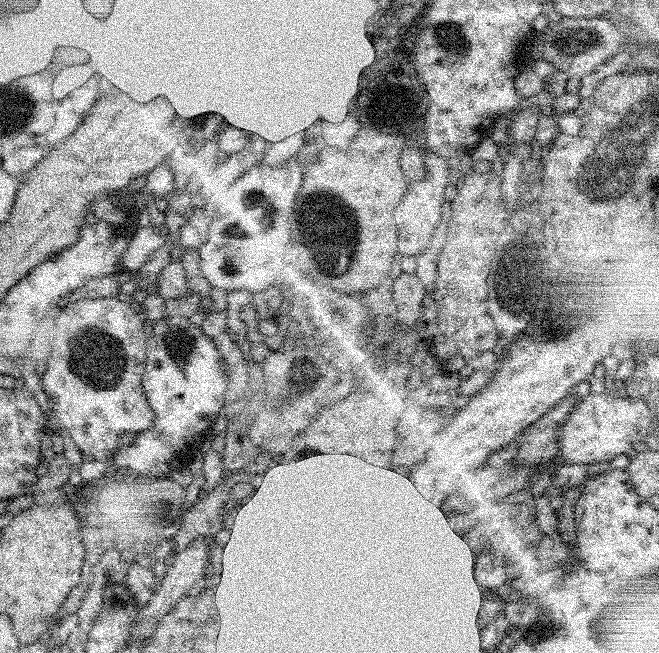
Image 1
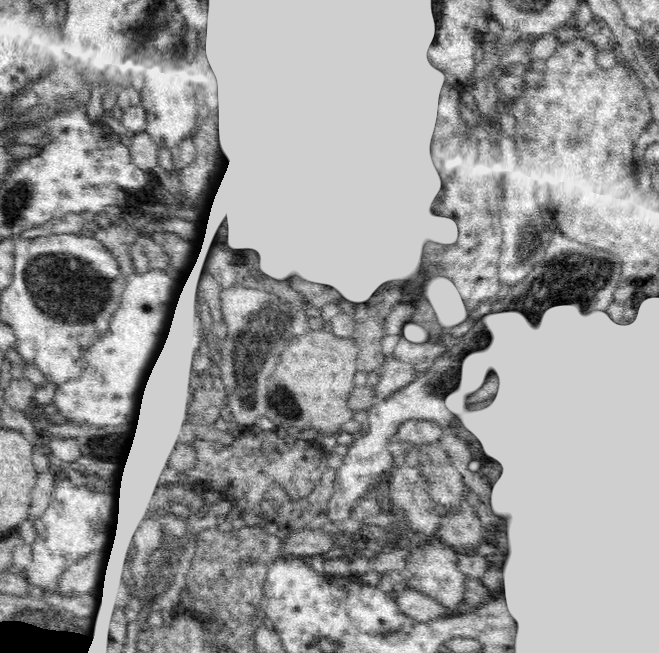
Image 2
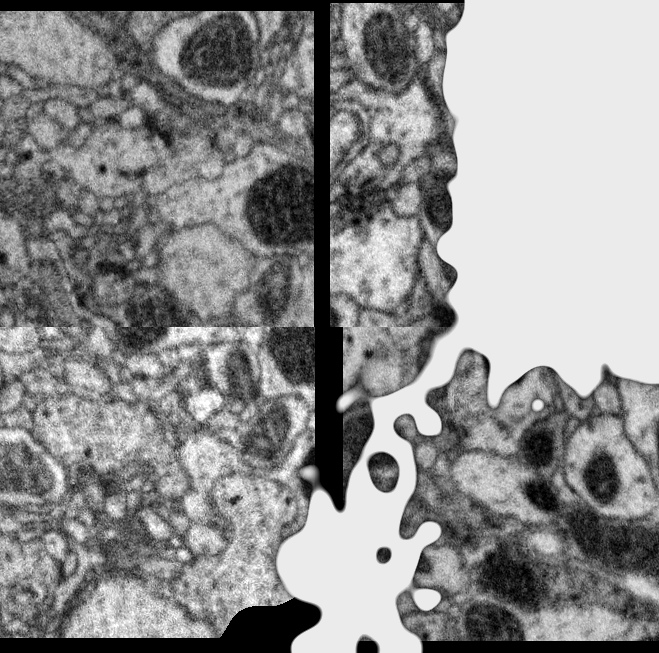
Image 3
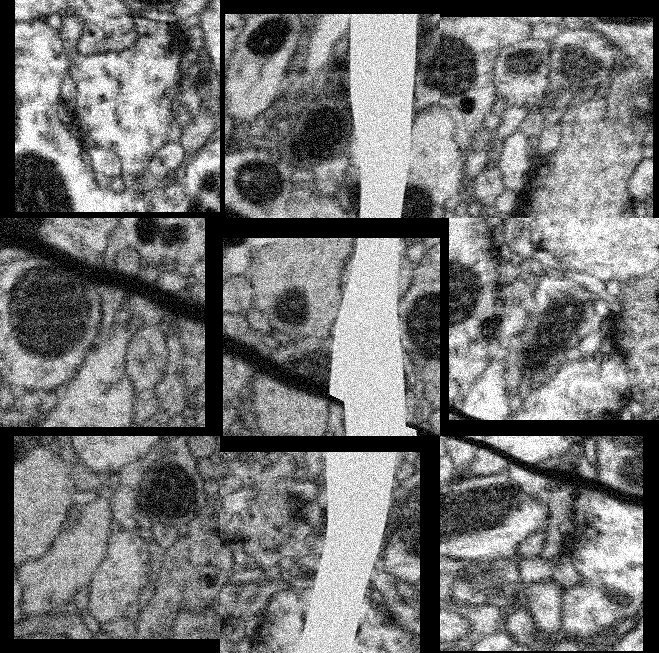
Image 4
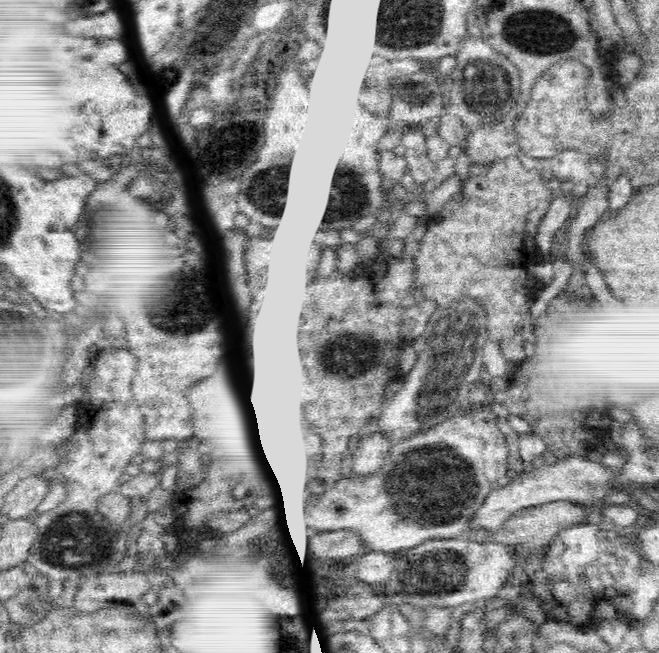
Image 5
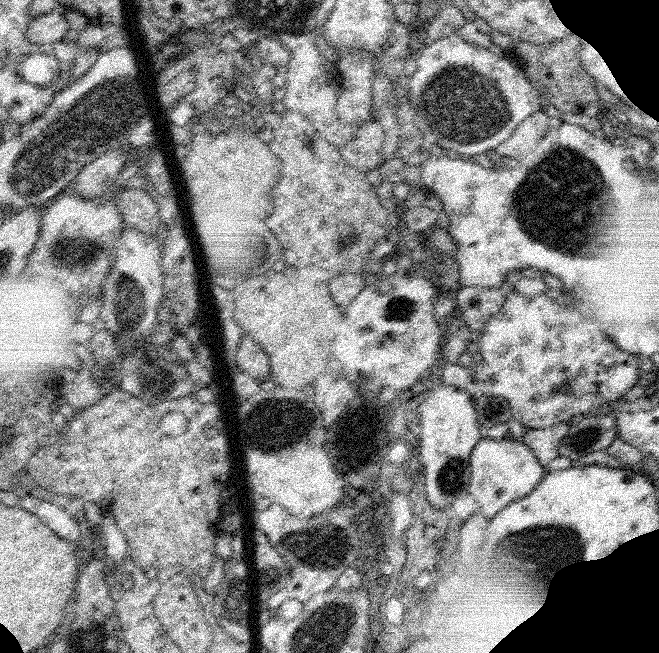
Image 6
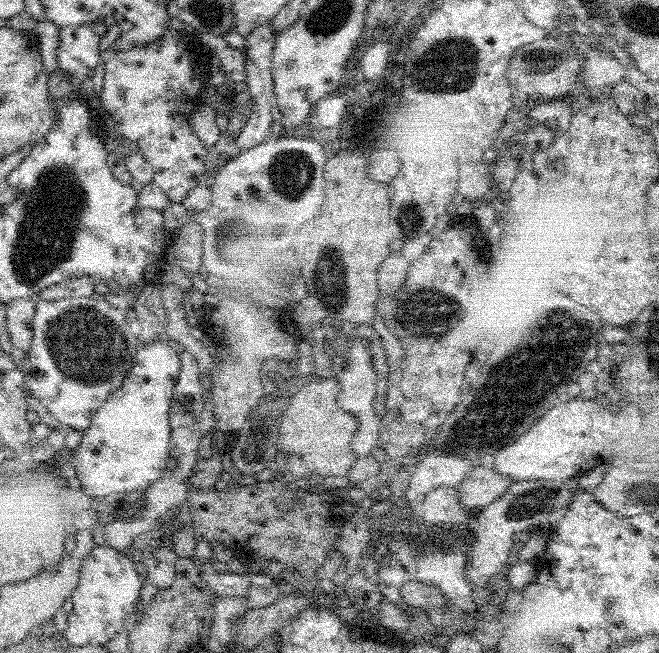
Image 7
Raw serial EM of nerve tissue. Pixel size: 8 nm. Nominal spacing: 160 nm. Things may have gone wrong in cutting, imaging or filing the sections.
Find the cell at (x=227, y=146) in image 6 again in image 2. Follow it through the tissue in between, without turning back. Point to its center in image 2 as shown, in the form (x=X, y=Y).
(x=312, y=387)

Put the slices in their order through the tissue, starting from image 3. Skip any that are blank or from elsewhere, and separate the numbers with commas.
3, 5, 6, 4, 7, 2, 1

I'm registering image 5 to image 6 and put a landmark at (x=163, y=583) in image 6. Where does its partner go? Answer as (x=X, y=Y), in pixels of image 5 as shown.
(x=556, y=154)

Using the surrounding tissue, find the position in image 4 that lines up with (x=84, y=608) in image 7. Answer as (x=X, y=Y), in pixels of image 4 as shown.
(x=106, y=577)

